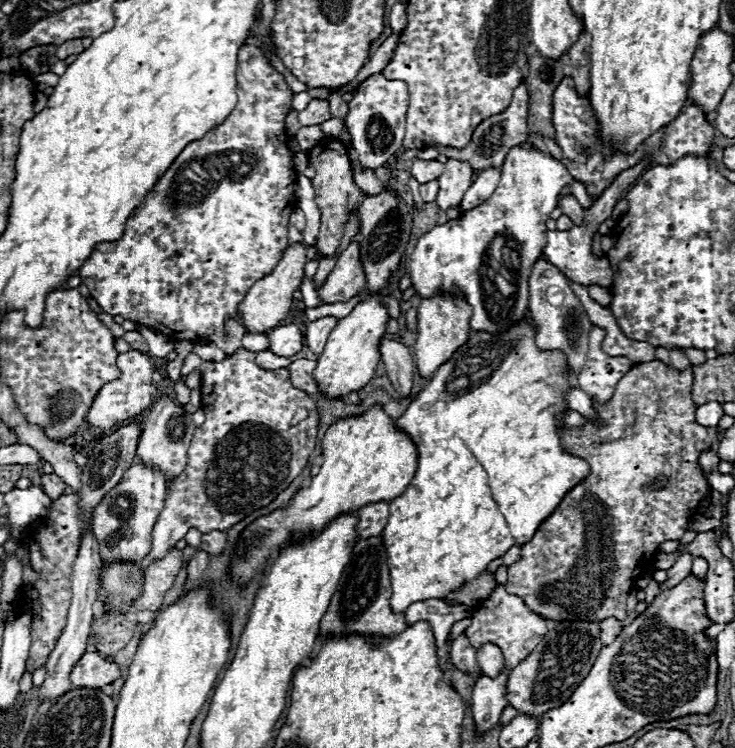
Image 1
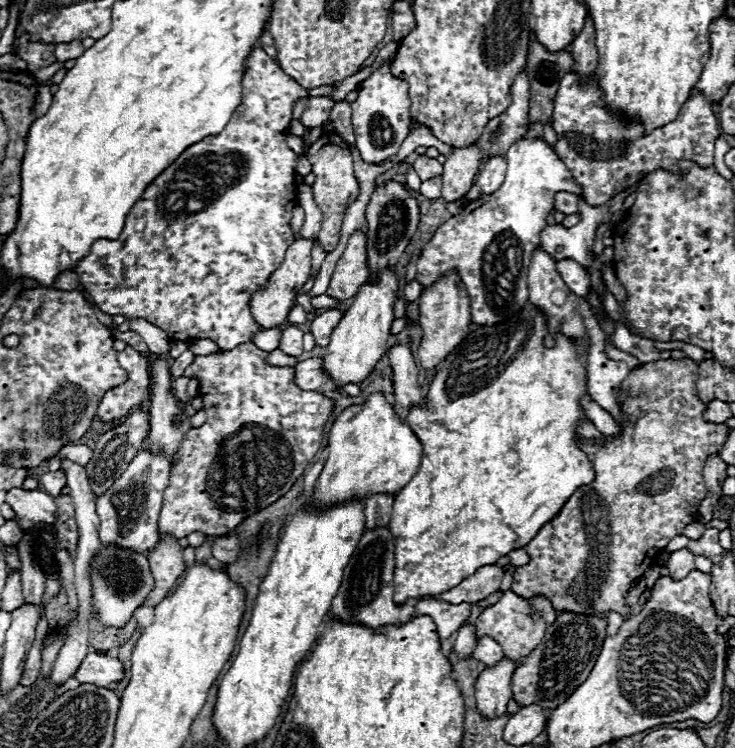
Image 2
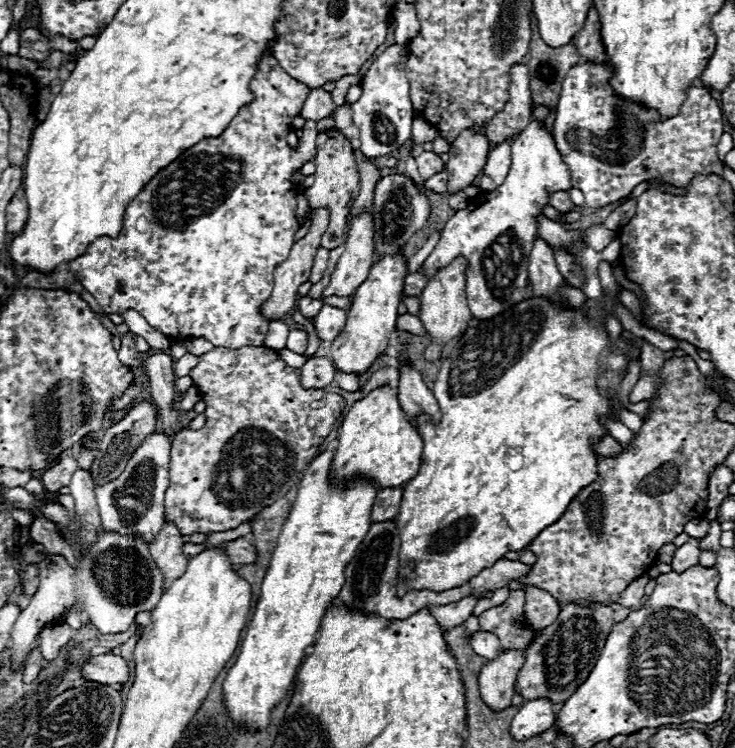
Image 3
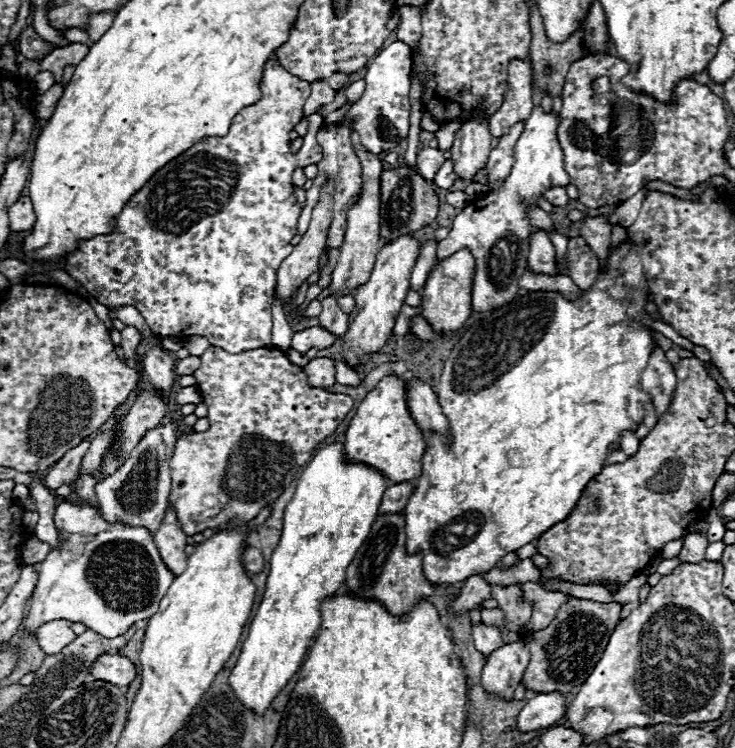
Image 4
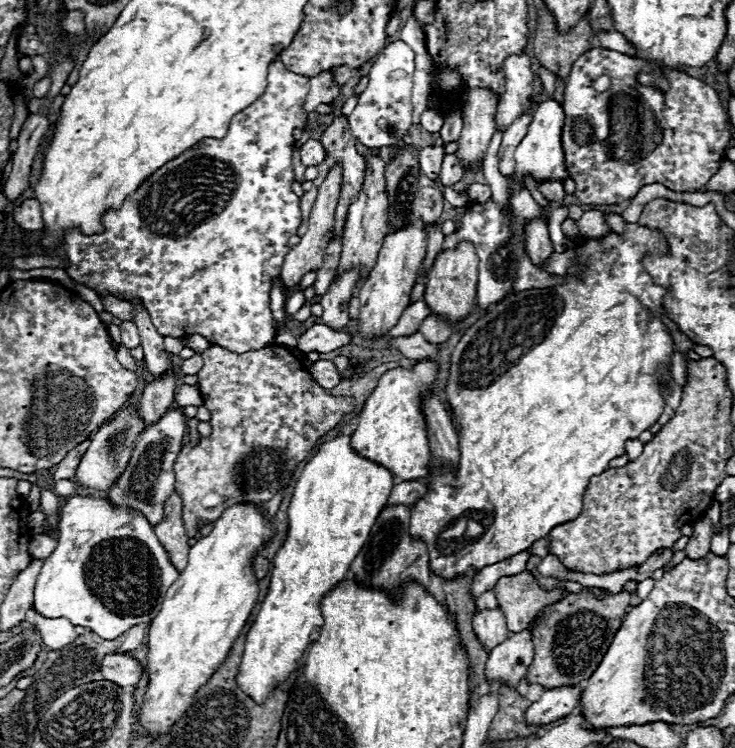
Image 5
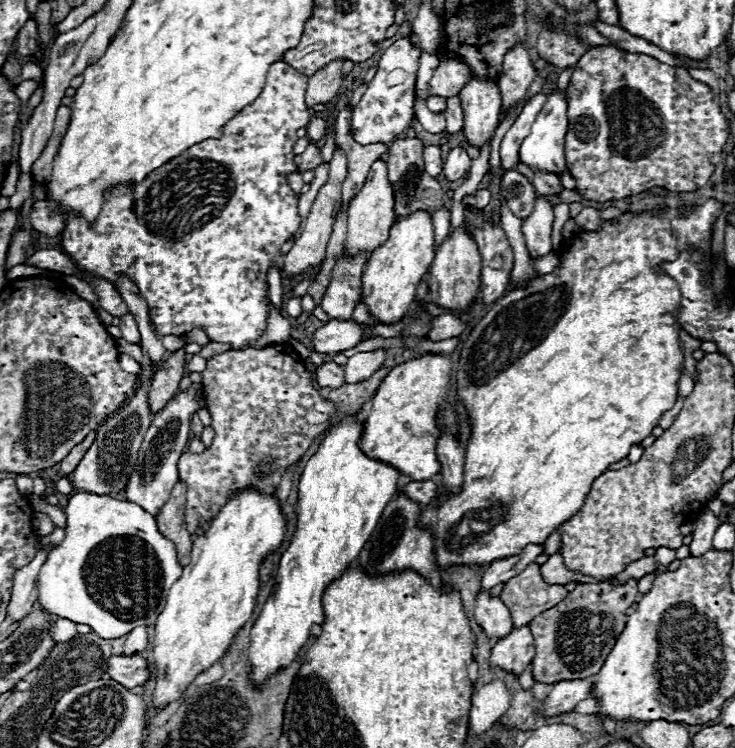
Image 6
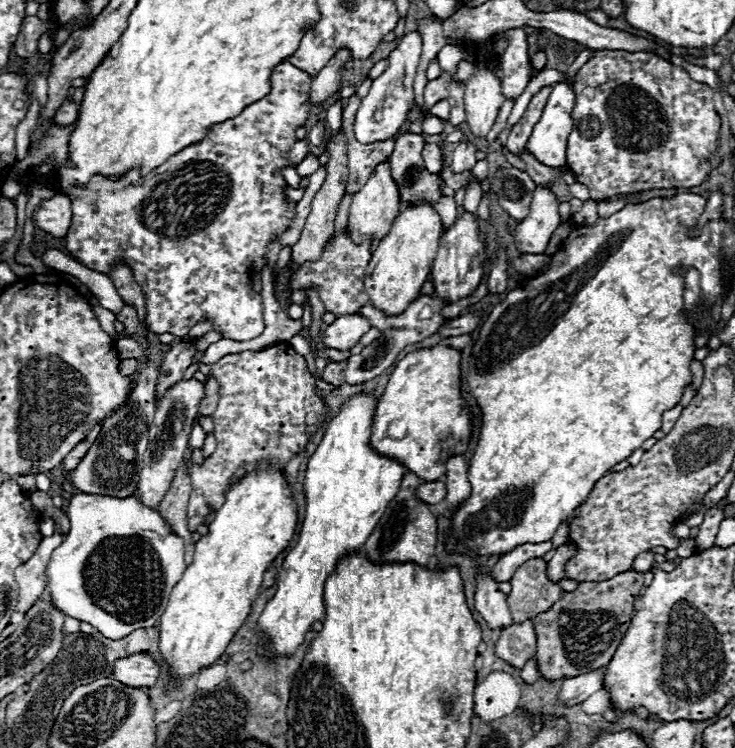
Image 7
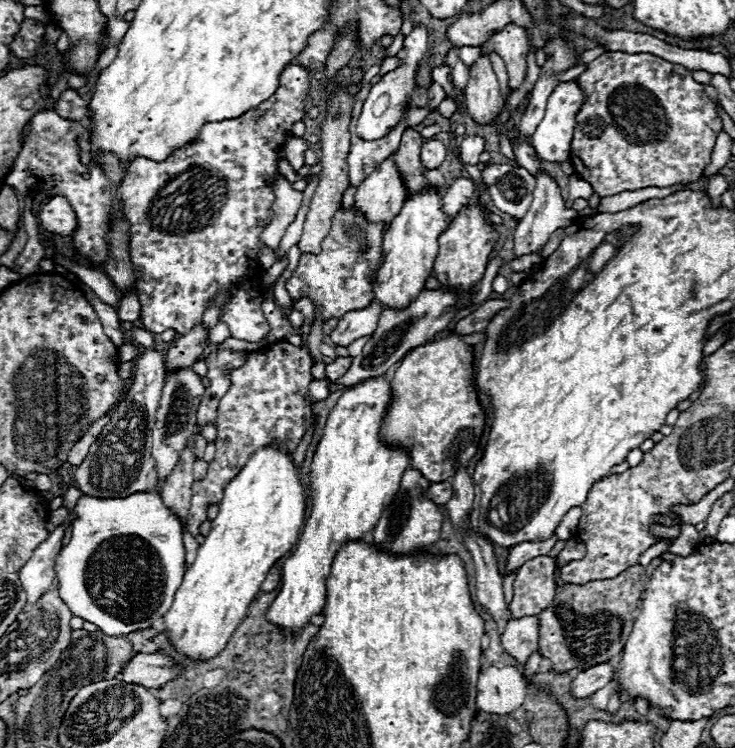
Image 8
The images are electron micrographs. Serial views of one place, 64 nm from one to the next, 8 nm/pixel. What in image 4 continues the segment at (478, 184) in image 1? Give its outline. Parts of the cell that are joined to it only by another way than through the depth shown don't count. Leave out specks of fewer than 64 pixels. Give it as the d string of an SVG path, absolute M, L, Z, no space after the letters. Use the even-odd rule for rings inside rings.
M524 122L510 128L510 132L506 136L502 136L500 144L490 152L490 158L486 164L488 184L496 182L496 180L504 180L510 174L510 168L514 164L514 144L516 144L518 136L522 134L522 130L524 130Z

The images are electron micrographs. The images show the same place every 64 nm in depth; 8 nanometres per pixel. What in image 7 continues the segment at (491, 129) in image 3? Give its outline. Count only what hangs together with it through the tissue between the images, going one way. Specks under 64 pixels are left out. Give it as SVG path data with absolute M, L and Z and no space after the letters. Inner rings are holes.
M510 28L500 36L508 38L508 46L500 56L502 66L502 94L516 100L532 78L532 64L528 56L528 42L522 28Z

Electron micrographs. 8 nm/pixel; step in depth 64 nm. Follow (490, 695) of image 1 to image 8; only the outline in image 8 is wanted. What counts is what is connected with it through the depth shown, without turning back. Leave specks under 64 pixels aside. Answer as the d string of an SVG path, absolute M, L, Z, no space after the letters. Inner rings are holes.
M524 616L518 620L508 620L500 644L506 654L510 654L520 664L526 664L530 654L538 650L538 618Z

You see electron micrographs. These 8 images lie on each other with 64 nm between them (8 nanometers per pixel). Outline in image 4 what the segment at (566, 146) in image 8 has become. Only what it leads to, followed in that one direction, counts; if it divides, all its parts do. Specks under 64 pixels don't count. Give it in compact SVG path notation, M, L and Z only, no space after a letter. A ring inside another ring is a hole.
M534 108L514 146L516 162L510 176L504 180L504 186L484 198L490 200L486 206L482 206L482 198L478 198L472 200L460 214L456 214L448 236L436 246L436 264L438 260L448 258L462 248L468 248L474 256L476 268L470 292L474 312L492 312L510 304L518 296L518 282L526 270L526 258L530 250L528 242L534 234L534 226L528 220L528 210L538 206L538 200L544 198L548 188L570 184L568 172L564 170L564 154L556 138L556 128L558 116L544 114L540 108Z

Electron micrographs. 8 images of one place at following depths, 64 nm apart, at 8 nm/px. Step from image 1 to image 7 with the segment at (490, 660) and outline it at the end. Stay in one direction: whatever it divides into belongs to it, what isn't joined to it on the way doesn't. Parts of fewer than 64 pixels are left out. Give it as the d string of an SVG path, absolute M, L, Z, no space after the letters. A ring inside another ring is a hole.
M488 574L478 576L474 608L486 620L490 630L504 630L512 624L506 596L498 590L498 584Z

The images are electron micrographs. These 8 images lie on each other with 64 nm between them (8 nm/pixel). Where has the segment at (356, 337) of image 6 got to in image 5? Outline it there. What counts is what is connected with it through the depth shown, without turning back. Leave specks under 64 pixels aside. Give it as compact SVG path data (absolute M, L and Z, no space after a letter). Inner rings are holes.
M314 324L310 326L300 338L296 348L304 354L308 352L332 352L344 344L350 344L352 336L350 332L336 332L324 324Z

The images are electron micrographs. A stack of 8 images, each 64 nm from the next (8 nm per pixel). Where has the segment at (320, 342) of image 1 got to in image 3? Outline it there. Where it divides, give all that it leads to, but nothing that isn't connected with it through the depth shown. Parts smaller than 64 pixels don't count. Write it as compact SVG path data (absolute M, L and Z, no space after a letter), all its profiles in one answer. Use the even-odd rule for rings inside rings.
M322 306L318 316L314 316L314 330L322 342L332 342L344 328L344 322L346 322L346 310Z

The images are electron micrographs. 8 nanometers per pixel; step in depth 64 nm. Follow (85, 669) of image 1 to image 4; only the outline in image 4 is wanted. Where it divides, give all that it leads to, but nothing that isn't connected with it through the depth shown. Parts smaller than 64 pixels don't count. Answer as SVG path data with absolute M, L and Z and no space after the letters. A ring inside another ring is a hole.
M102 654L90 666L90 674L94 680L104 680L114 686L128 686L136 676L136 668L126 656Z

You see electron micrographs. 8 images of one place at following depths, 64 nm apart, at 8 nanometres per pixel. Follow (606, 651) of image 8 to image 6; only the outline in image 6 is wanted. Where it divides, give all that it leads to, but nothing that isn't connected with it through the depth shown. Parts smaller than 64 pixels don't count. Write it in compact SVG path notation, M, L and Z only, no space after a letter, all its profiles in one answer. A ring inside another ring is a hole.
M628 580L622 586L608 582L578 584L562 602L538 614L530 622L536 644L536 656L530 664L532 678L542 684L558 684L562 680L584 680L594 676L626 626L624 610L638 598L636 584L638 580Z

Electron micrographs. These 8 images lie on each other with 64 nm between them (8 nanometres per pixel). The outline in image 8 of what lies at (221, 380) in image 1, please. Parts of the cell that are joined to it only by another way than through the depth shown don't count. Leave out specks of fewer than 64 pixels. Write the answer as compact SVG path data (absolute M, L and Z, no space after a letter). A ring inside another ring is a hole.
M278 340L278 342L268 344L256 352L248 352L244 364L240 368L234 368L228 372L230 388L222 396L220 406L218 406L218 416L216 416L216 430L218 430L216 456L212 462L208 462L206 476L192 484L192 502L190 502L190 510L188 510L188 532L192 536L200 534L198 528L206 520L208 506L212 506L212 504L218 506L222 502L226 484L234 476L238 476L240 468L248 462L248 458L254 452L258 452L264 446L272 446L272 444L276 444L280 450L284 450L288 454L292 454L296 450L296 446L300 444L300 440L304 438L306 430L312 424L314 402L308 398L308 386L314 378L310 374L310 368L312 368L312 356L306 348L296 348L286 340Z

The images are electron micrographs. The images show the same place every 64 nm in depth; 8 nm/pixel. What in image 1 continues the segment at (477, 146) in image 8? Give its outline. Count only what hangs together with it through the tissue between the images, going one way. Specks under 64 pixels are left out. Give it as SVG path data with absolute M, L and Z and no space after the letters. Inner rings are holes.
M436 180L426 182L426 184L420 184L420 194L422 194L422 200L424 202L434 202L436 192L438 192L438 182Z

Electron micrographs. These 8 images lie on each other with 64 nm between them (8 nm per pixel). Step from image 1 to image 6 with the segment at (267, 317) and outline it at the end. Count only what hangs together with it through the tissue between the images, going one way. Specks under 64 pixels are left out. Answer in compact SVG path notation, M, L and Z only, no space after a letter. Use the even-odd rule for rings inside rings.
M336 150L334 152L334 158L330 160L330 174L328 174L328 180L326 184L320 188L314 204L312 204L312 210L310 214L306 216L302 228L300 228L300 238L296 240L296 244L292 246L292 250L284 256L284 274L288 278L294 278L294 276L300 276L304 274L304 270L308 270L310 266L318 266L322 260L324 260L324 252L326 252L326 244L330 240L330 234L332 234L332 226L334 226L334 216L338 214L340 210L340 190L342 190L342 184L346 180L346 156Z

